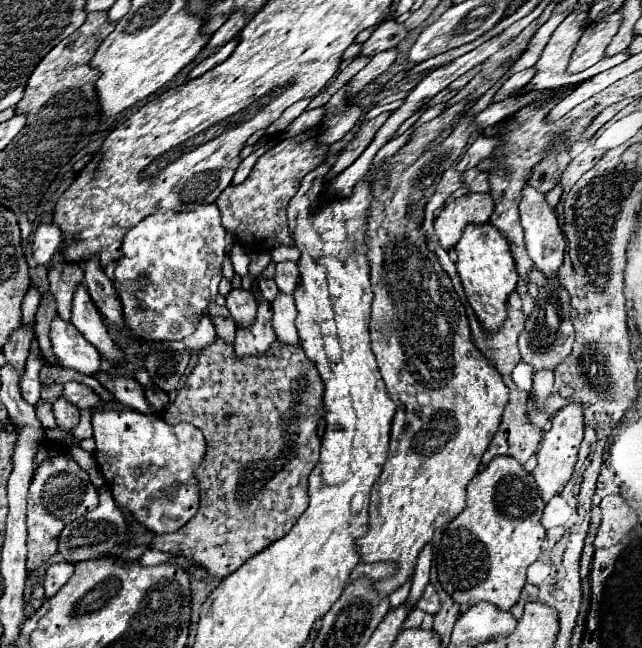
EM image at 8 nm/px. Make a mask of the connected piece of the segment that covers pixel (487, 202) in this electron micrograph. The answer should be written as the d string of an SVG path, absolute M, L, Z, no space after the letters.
M466 194L460 200L450 202L442 208L440 216L434 222L436 236L440 244L450 250L458 244L464 228L468 224L486 224L492 216L494 202L484 194Z

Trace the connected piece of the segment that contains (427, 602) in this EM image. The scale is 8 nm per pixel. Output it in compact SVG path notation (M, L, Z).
M432 584L426 586L424 596L422 596L420 602L418 602L418 608L420 608L422 612L426 612L426 614L438 614L438 612L440 612L440 598L438 598L438 592L434 590Z

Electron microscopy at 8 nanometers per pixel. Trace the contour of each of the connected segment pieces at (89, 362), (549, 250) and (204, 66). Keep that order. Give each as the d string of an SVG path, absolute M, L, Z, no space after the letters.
M56 316L50 324L50 342L60 366L88 376L100 370L98 350L70 322L60 320L60 316Z
M530 182L524 184L522 188L522 200L518 204L520 210L520 224L524 228L524 242L526 242L526 252L530 256L530 260L534 262L534 266L544 272L546 276L552 276L558 272L562 258L564 258L564 248L566 248L566 238L558 226L556 220L556 212L554 208L548 206L546 202L546 194L538 192Z
M234 38L234 40L230 40L230 42L226 42L220 50L212 52L206 60L202 60L200 64L196 64L196 66L188 72L188 78L198 78L198 76L200 76L200 74L204 74L206 70L210 70L210 68L214 68L214 66L222 64L222 62L224 62L232 52L234 52L236 44L238 44L238 40L236 40L236 38Z

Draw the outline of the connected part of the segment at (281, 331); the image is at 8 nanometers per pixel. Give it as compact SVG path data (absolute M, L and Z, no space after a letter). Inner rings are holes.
M278 292L276 300L272 302L272 310L274 310L276 336L286 344L300 344L298 340L300 336L296 336L296 326L294 326L294 318L296 318L294 296Z

